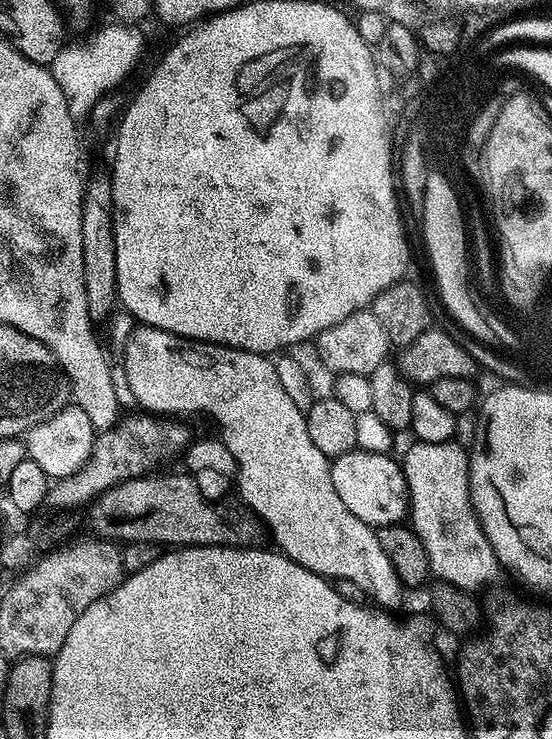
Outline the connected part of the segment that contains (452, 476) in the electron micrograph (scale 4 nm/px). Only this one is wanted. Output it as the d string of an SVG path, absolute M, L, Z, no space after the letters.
M416 440L405 450L402 467L408 483L410 527L418 534L422 546L426 546L431 575L437 576L437 581L456 588L473 590L501 575L502 569L472 509L468 490L468 458L466 448L452 440Z

